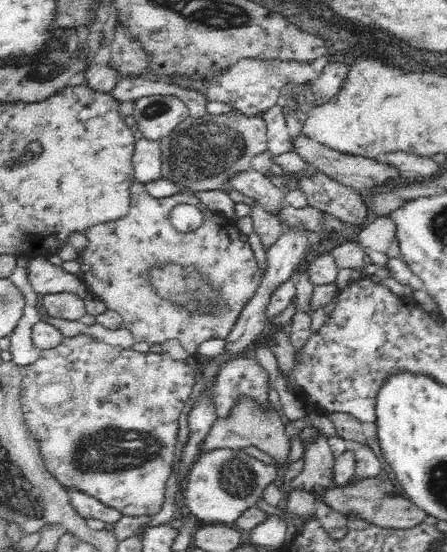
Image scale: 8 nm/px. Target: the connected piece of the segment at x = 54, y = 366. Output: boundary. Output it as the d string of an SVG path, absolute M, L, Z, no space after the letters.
M86 335L63 336L63 339L49 349L43 349L41 357L29 365L20 366L21 383L19 387L19 399L22 416L29 430L29 436L39 445L41 462L45 471L49 472L61 487L67 491L80 491L94 497L102 504L114 507L122 511L124 515L139 516L157 514L164 502L165 483L172 473L173 453L178 443L177 433L179 429L178 417L189 399L194 385L195 372L184 360L176 360L164 351L162 353L137 352L133 348L109 345L94 340Z

